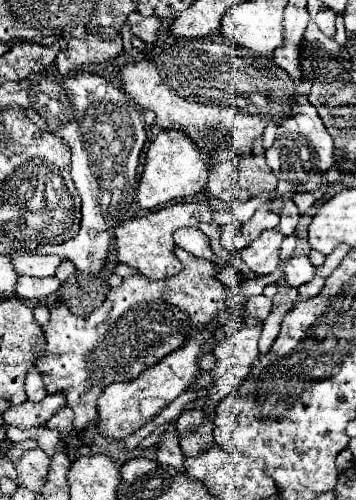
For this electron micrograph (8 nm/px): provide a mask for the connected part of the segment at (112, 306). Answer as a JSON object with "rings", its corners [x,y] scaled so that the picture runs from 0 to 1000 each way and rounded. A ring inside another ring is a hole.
{"rings":[[[497,496],[514,540],[463,560],[362,552],[334,576],[312,576],[301,600],[244,636],[199,628],[177,608],[143,612],[138,648],[121,656],[132,708],[104,724],[126,752],[132,788],[183,788],[211,824],[211,860],[272,840],[272,796],[295,772],[368,764],[402,740],[441,728],[475,700],[497,700],[531,668],[553,668],[576,644],[626,632],[643,580],[604,560],[604,532]]]}

